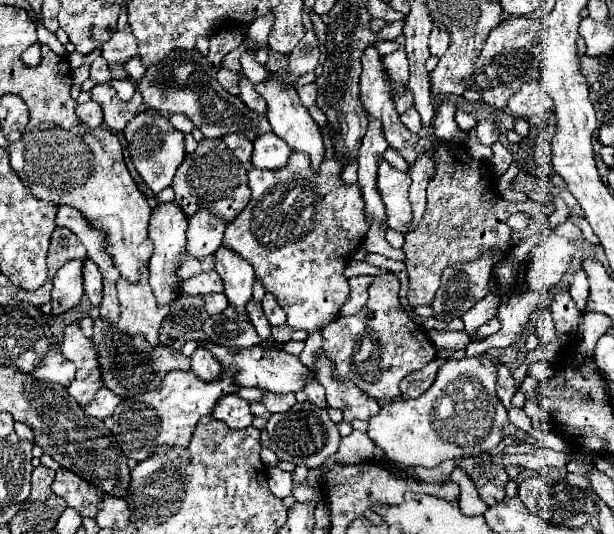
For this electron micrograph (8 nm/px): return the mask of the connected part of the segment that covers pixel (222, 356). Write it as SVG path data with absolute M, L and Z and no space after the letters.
M199 342L199 346L209 348L221 362L221 366L237 366L237 382L241 386L255 386L267 392L277 392L277 394L287 394L287 392L299 392L305 388L307 380L315 380L315 372L309 370L307 366L301 364L301 360L285 350L265 350L263 346L251 346L243 348L237 354L233 354L233 348L223 348L217 344L205 344Z

